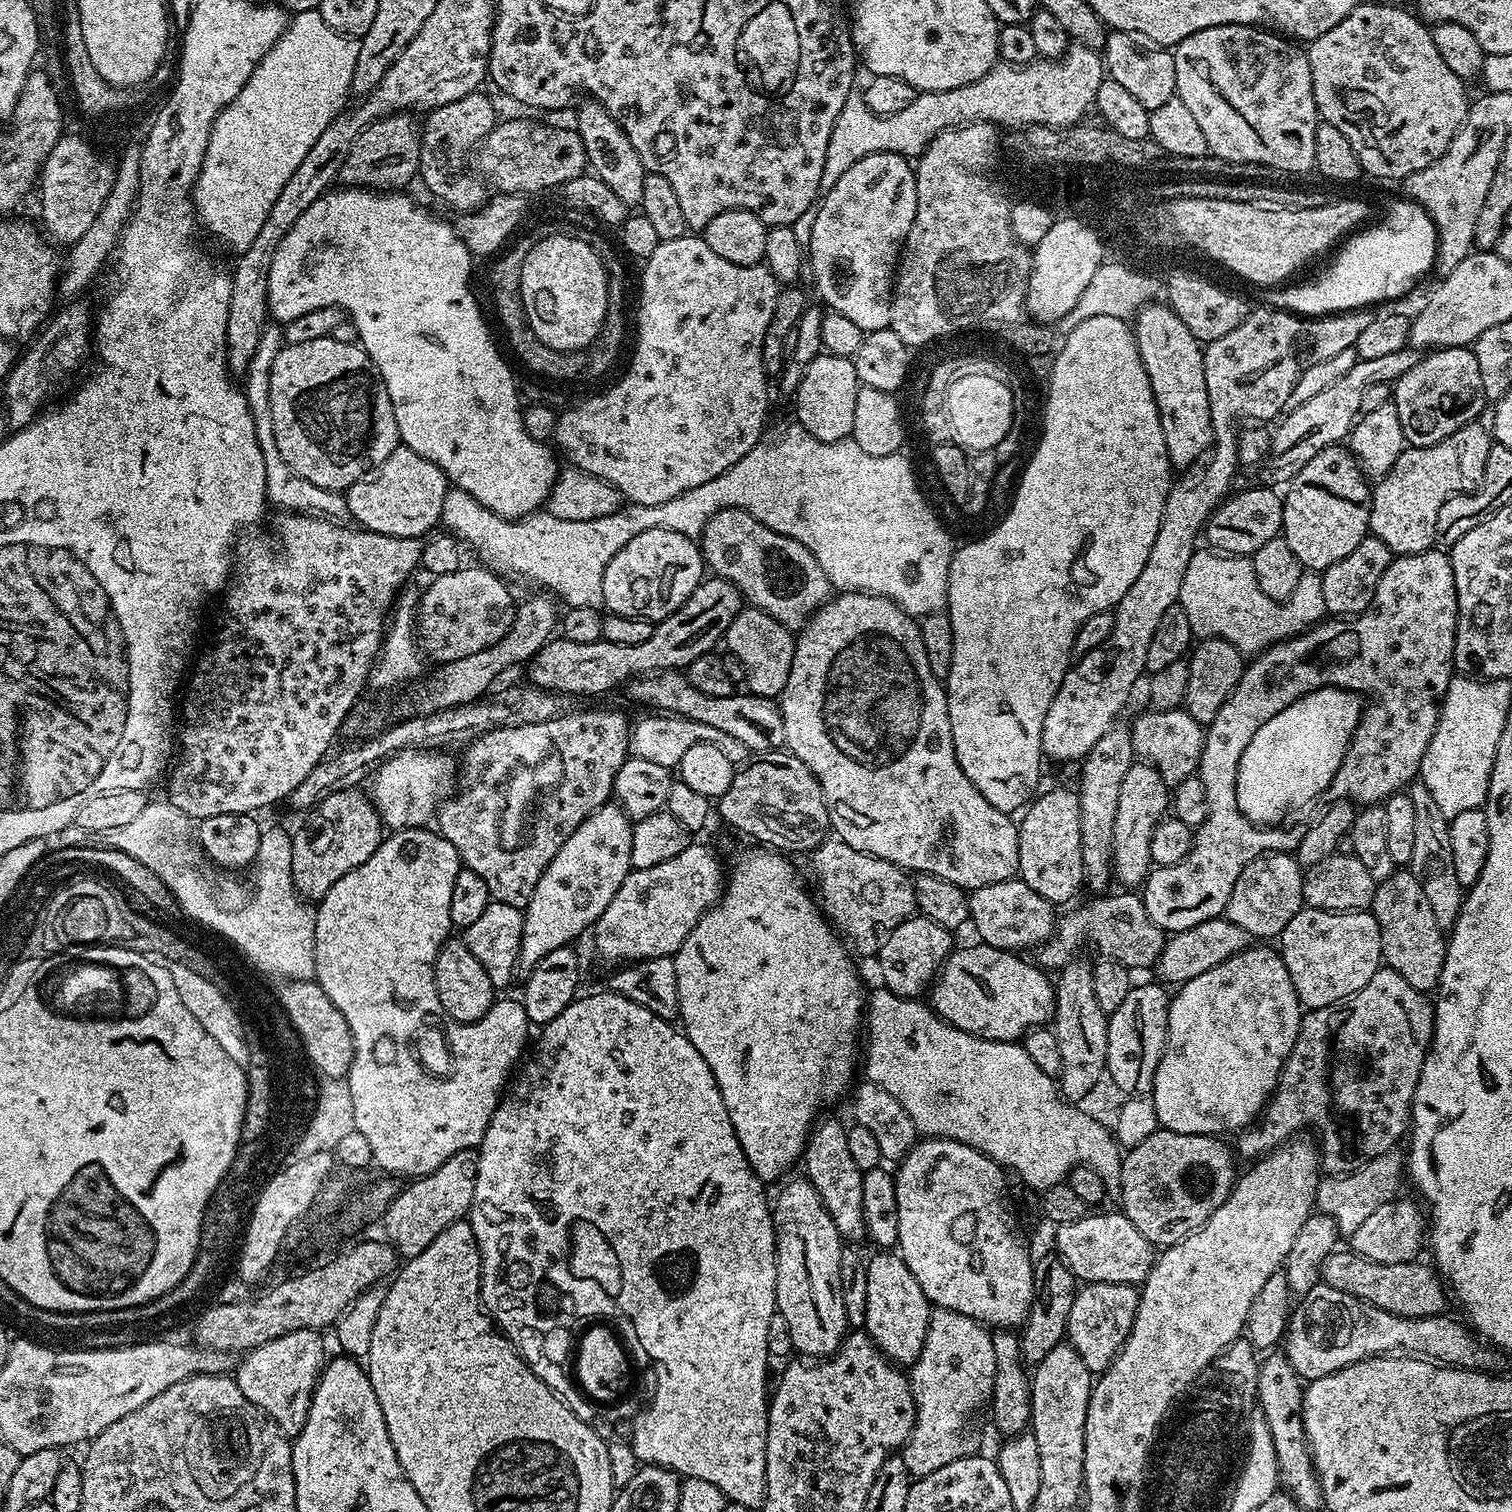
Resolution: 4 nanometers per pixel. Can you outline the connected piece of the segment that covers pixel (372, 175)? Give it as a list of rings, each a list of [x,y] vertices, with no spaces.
[[[408,114],[381,116],[368,125],[350,146],[339,179],[365,190],[404,190],[420,171],[420,136]]]

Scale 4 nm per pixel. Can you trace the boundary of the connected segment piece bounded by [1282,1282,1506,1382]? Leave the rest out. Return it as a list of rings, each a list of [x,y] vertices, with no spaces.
[[[1326,1283],[1315,1284],[1308,1293],[1299,1301],[1300,1304],[1291,1309],[1282,1336],[1282,1355],[1288,1359],[1290,1366],[1300,1375],[1301,1381],[1311,1382],[1334,1374],[1342,1370],[1347,1364],[1359,1360],[1368,1360],[1371,1356],[1386,1356],[1389,1354],[1404,1353],[1421,1360],[1431,1360],[1433,1364],[1451,1366],[1453,1368],[1470,1368],[1477,1372],[1499,1373],[1506,1360],[1505,1353],[1497,1350],[1493,1345],[1485,1342],[1469,1327],[1456,1320],[1451,1320],[1448,1314],[1439,1316],[1399,1316],[1390,1314],[1365,1300],[1354,1298],[1342,1290],[1334,1290]]]

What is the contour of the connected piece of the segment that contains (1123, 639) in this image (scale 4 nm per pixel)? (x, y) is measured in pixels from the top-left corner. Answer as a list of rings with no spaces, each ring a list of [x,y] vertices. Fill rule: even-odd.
[[[1260,306],[1258,308],[1257,312],[1256,309],[1249,311],[1247,318],[1238,326],[1234,326],[1230,334],[1222,334],[1222,338],[1211,341],[1204,348],[1206,394],[1210,402],[1210,418],[1212,419],[1210,455],[1199,466],[1181,471],[1178,482],[1173,483],[1172,489],[1168,492],[1166,506],[1162,510],[1162,522],[1158,526],[1158,538],[1154,538],[1154,546],[1150,550],[1150,558],[1146,558],[1146,566],[1142,566],[1142,574],[1138,574],[1134,586],[1126,590],[1126,594],[1114,609],[1116,617],[1114,618],[1114,630],[1110,630],[1110,638],[1106,638],[1101,648],[1083,653],[1062,678],[1062,686],[1058,686],[1058,694],[1054,694],[1054,702],[1050,702],[1050,710],[1046,710],[1046,722],[1042,722],[1042,750],[1049,761],[1051,759],[1083,761],[1094,746],[1094,742],[1102,738],[1102,734],[1117,721],[1119,716],[1116,715],[1127,706],[1136,679],[1142,674],[1145,675],[1146,654],[1150,650],[1150,638],[1154,638],[1154,630],[1158,630],[1158,622],[1162,622],[1162,614],[1166,614],[1166,610],[1170,610],[1170,606],[1174,606],[1179,601],[1182,578],[1186,578],[1186,566],[1190,566],[1190,558],[1197,547],[1196,535],[1199,532],[1201,535],[1209,516],[1216,511],[1218,505],[1233,487],[1231,486],[1232,479],[1236,476],[1236,468],[1238,469],[1237,425],[1248,421],[1268,422],[1264,420],[1270,419],[1271,416],[1279,417],[1288,408],[1290,390],[1294,390],[1294,382],[1298,382],[1301,374],[1310,370],[1314,362],[1326,362],[1326,358],[1334,358],[1334,354],[1342,354],[1342,350],[1355,348],[1358,334],[1362,334],[1362,330],[1370,326],[1373,317],[1373,313],[1368,310],[1337,312],[1335,315],[1305,318],[1302,315],[1293,315],[1291,312],[1279,311],[1272,307]]]

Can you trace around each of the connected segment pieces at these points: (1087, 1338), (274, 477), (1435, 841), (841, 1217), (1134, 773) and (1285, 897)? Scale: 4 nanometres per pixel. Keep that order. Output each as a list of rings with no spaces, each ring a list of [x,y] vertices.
[[[1084,1284],[1077,1291],[1070,1306],[1066,1340],[1093,1374],[1107,1370],[1119,1354],[1134,1326],[1139,1301],[1139,1291],[1130,1284]]]
[[[253,367],[247,373],[246,381],[248,385],[243,385],[242,391],[248,409],[253,418],[254,434],[258,438],[258,446],[262,448],[262,458],[266,468],[266,490],[268,491],[267,499],[272,500],[276,504],[281,504],[284,510],[295,510],[297,513],[312,514],[332,514],[328,512],[341,511],[342,500],[335,492],[328,492],[324,488],[314,486],[314,482],[306,482],[306,478],[302,478],[294,470],[290,470],[290,466],[286,466],[286,462],[282,458],[282,454],[278,454],[278,442],[274,442],[274,417],[270,414],[270,398],[268,397],[268,373],[262,367]]]
[[[1416,782],[1407,789],[1410,802],[1414,802],[1414,850],[1407,867],[1418,878],[1426,899],[1434,910],[1434,918],[1438,918],[1438,926],[1451,930],[1456,924],[1460,913],[1460,906],[1464,902],[1465,889],[1458,882],[1458,874],[1454,871],[1454,853],[1450,851],[1450,830],[1448,829],[1449,817],[1438,810],[1438,802],[1434,802],[1434,794],[1423,782]]]
[[[821,1119],[813,1127],[802,1157],[802,1165],[806,1171],[806,1179],[812,1183],[814,1190],[822,1198],[830,1218],[834,1218],[834,1226],[841,1237],[848,1242],[864,1240],[864,1215],[862,1214],[862,1178],[864,1173],[854,1162],[850,1154],[850,1146],[846,1143],[848,1133],[845,1125],[836,1120]]]
[[[1133,762],[1126,770],[1126,778],[1118,793],[1118,814],[1114,818],[1114,846],[1112,847],[1112,875],[1115,883],[1132,890],[1143,885],[1153,867],[1150,858],[1150,838],[1156,824],[1165,819],[1170,808],[1170,785],[1158,774],[1153,764]]]
[[[1266,852],[1254,858],[1242,870],[1238,882],[1224,908],[1224,916],[1234,926],[1242,926],[1254,938],[1279,937],[1280,932],[1298,914],[1304,903],[1304,878],[1302,865],[1295,855],[1286,852]]]

